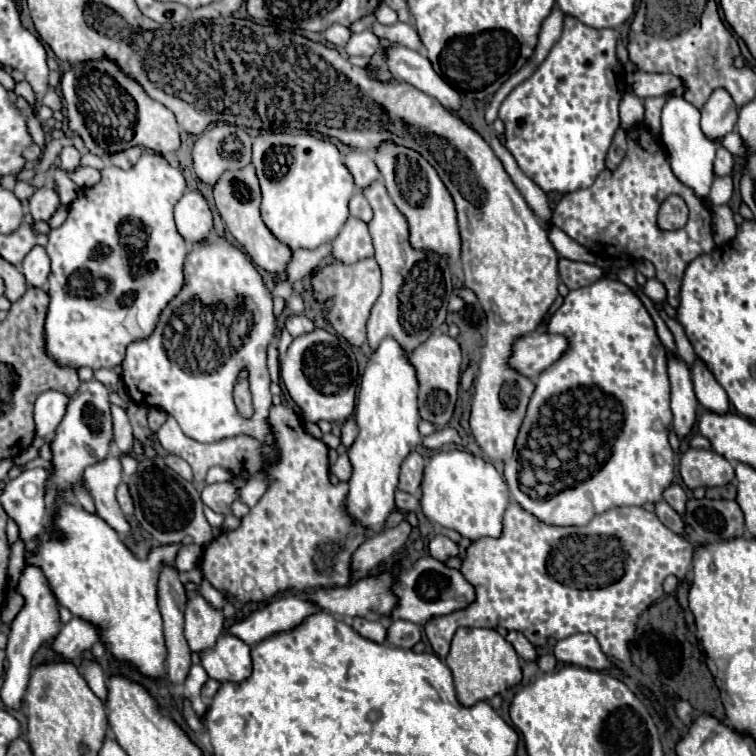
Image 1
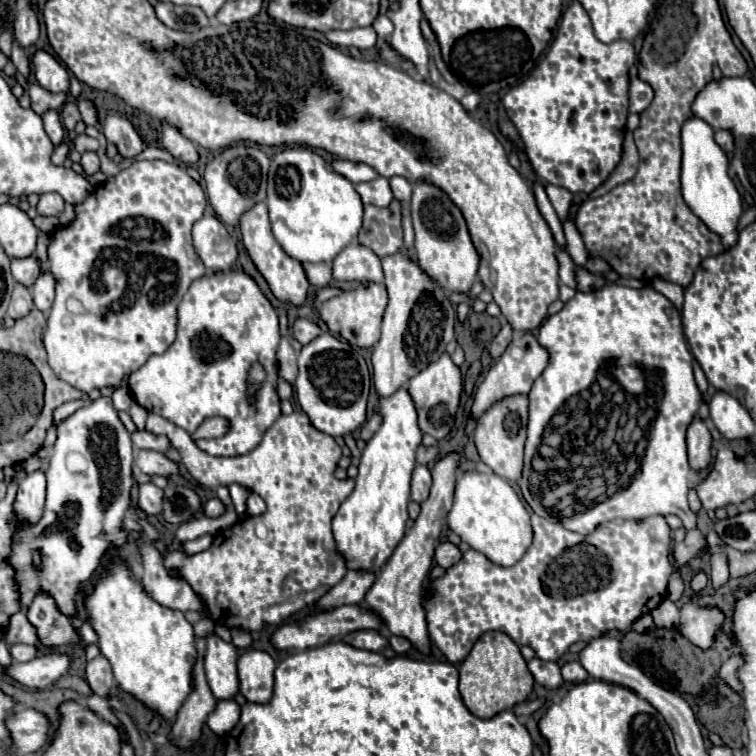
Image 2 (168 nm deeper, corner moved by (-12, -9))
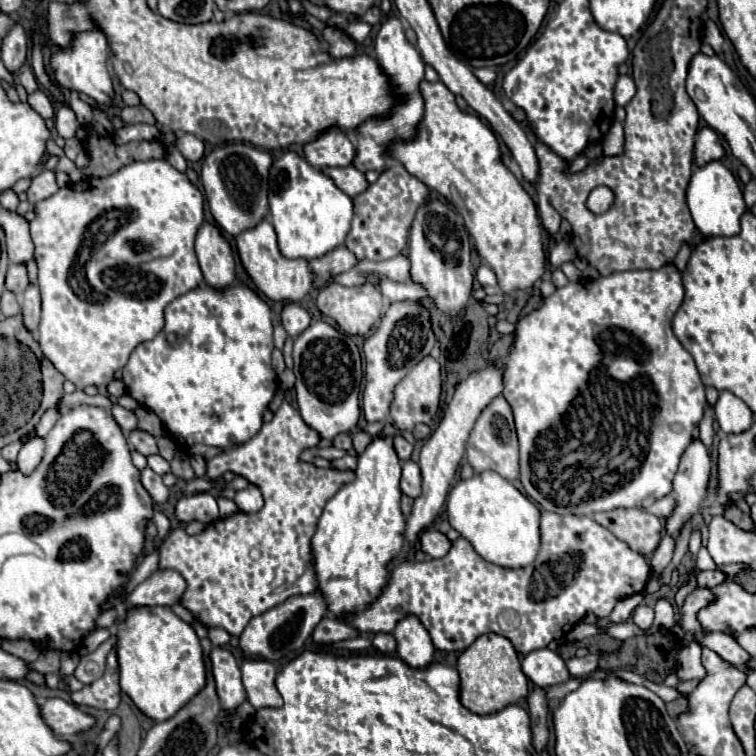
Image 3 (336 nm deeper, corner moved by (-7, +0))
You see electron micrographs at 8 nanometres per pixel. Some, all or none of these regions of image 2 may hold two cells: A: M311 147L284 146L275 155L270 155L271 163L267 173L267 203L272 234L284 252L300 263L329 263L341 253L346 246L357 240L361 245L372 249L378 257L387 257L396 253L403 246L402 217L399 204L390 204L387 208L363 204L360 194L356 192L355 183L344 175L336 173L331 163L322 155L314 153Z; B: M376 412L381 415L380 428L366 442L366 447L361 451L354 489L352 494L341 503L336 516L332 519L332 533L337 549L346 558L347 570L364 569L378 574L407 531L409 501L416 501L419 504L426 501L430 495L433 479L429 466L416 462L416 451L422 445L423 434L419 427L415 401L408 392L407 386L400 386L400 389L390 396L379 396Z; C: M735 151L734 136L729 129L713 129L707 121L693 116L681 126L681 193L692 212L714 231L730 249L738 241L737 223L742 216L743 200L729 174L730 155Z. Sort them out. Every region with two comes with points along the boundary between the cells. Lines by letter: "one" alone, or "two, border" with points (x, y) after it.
A: two, border (363, 204), (362, 223), (356, 238)
B: two, border (416, 463), (410, 477), (411, 499)
C: two, border (715, 130), (715, 142), (728, 154)

